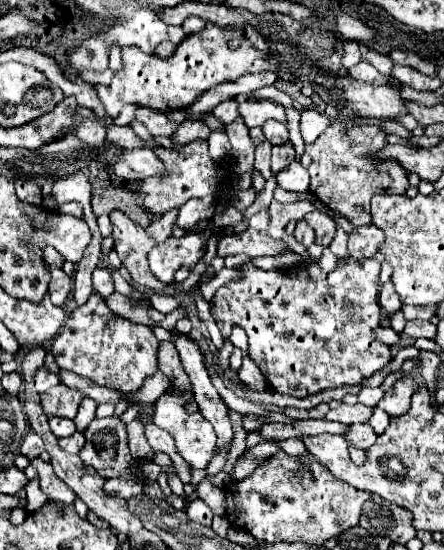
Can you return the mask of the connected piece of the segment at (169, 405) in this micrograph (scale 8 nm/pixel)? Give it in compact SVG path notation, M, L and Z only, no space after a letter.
M166 391L158 401L156 401L156 413L154 413L154 421L156 425L162 425L162 429L166 429L174 439L176 439L176 449L178 453L182 453L182 457L190 463L192 469L206 469L206 463L210 461L210 455L214 455L214 445L216 445L216 433L214 427L210 425L210 421L206 421L200 411L196 413L188 413L186 411L186 403L194 401L194 395L190 391Z

